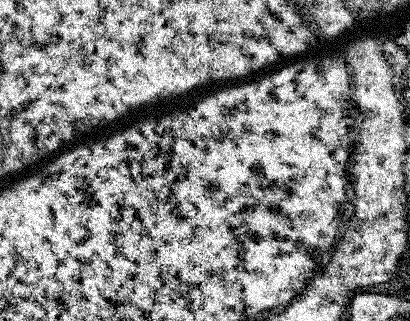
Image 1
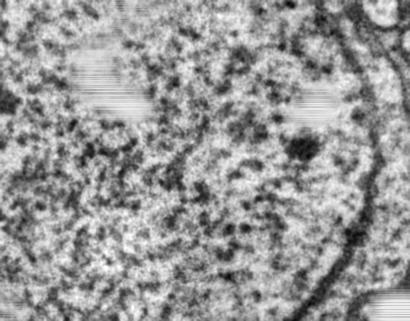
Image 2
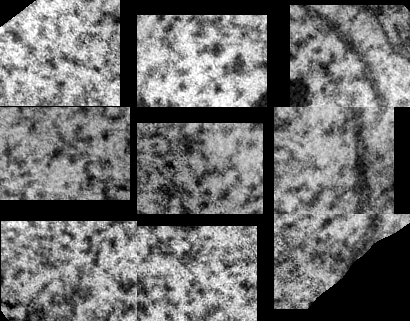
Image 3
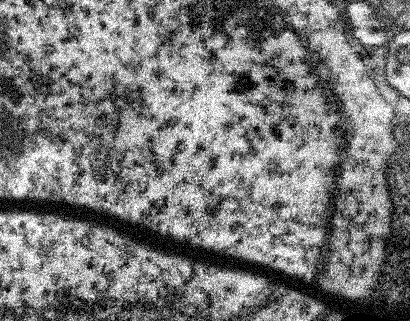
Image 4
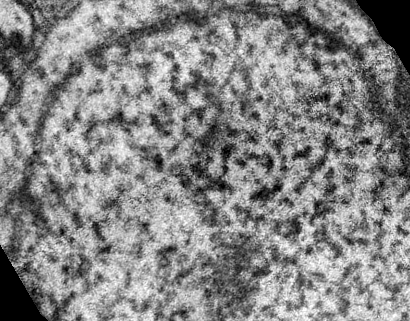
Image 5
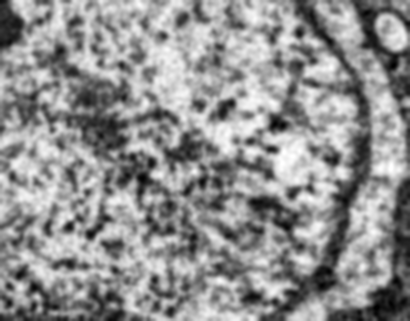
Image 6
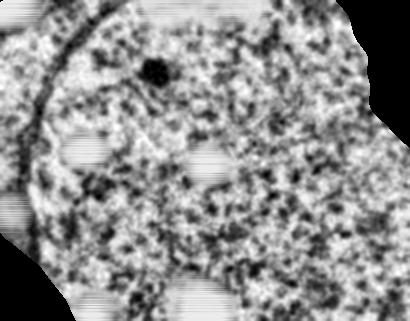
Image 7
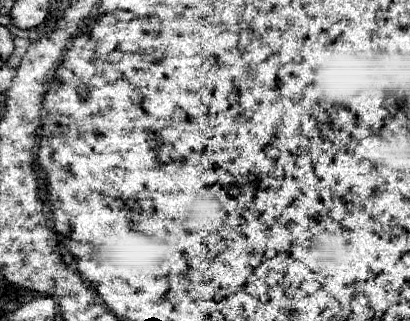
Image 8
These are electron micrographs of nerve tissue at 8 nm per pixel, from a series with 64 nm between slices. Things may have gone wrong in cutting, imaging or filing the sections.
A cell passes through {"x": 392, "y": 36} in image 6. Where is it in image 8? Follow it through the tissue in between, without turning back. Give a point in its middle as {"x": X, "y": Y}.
{"x": 31, "y": 6}

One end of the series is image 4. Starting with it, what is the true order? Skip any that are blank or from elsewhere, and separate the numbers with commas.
4, 5, 6, 1, 8, 2, 3, 7

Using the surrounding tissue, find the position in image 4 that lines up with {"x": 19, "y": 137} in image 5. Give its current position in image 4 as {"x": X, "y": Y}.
{"x": 316, "y": 23}

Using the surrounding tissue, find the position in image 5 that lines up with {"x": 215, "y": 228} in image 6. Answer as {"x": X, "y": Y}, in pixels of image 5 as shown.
{"x": 252, "y": 111}

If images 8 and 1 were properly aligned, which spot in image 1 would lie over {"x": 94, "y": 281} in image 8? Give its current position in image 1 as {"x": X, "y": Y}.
{"x": 311, "y": 271}

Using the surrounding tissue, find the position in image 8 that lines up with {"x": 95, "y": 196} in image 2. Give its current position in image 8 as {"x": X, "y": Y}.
{"x": 314, "y": 196}

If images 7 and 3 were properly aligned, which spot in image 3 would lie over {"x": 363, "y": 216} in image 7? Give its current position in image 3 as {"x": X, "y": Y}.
{"x": 30, "y": 154}

